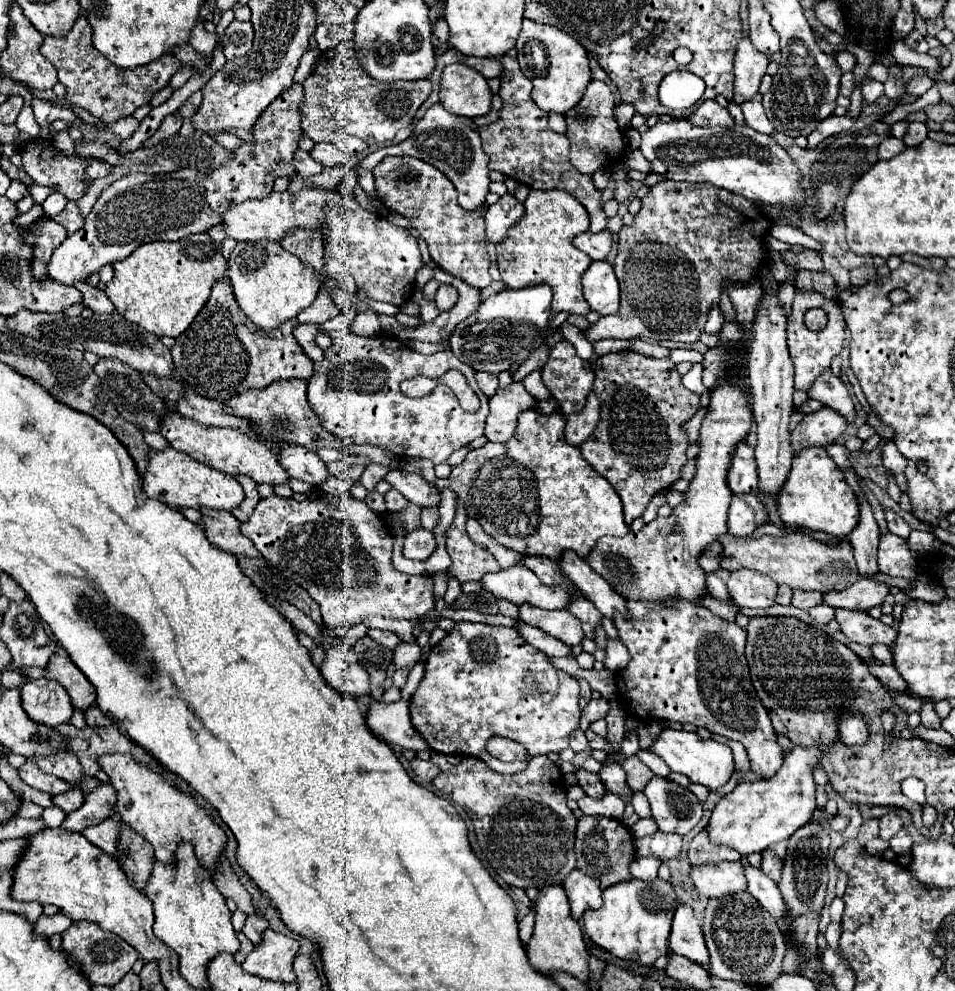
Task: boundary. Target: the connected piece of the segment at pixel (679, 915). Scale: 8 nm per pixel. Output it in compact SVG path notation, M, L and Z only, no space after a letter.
M685 904L677 906L673 928L671 928L671 938L669 938L669 948L675 954L681 954L689 958L691 962L709 970L709 950L705 946L701 926L697 918L693 916L693 910Z

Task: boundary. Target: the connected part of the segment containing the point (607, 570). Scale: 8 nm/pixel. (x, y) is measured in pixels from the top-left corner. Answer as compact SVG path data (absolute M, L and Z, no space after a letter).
M737 378L723 382L711 392L709 414L701 424L697 474L691 480L687 498L669 518L657 518L639 532L627 536L603 536L587 556L587 564L601 574L623 598L633 600L669 600L685 598L699 602L707 594L705 572L697 566L697 558L709 542L727 532L727 510L731 490L727 486L727 470L733 458L733 446L747 438L753 424L747 388Z

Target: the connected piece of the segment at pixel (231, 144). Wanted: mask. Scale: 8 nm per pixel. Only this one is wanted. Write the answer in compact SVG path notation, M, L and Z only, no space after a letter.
M221 132L221 134L215 134L213 136L217 142L221 142L221 146L225 146L227 150L235 150L239 144L241 144L241 138L233 136L233 134L227 134L227 132Z

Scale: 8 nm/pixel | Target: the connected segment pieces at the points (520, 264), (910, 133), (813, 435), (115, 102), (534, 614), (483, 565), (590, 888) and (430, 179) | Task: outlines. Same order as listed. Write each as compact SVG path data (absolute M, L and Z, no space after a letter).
M531 189L525 206L525 216L507 232L505 242L497 244L497 264L501 280L509 288L523 288L533 284L549 284L553 288L550 320L557 312L587 314L589 306L581 294L581 276L593 262L581 254L573 244L573 238L589 230L587 210L577 198L565 190Z
M911 122L903 136L903 142L907 148L913 148L913 146L919 146L925 138L927 138L927 126L923 122Z
M823 406L821 410L803 416L803 420L791 432L793 450L799 452L809 446L833 444L845 432L845 428L847 428L847 420L839 412Z
M79 16L69 34L61 38L47 36L41 44L41 54L53 62L59 72L59 82L67 86L67 96L59 102L61 106L81 106L105 124L117 122L131 116L139 106L149 104L153 94L169 84L171 76L181 68L181 60L173 54L165 54L149 64L137 66L137 70L125 70L113 66L99 50L91 44L93 30L85 16Z
M525 604L519 608L519 620L527 622L531 626L537 626L545 634L565 642L567 646L581 644L581 640L583 640L581 622L569 610L551 612L551 610L541 610L541 608Z
M457 500L455 520L447 530L447 552L453 562L449 574L455 576L461 584L481 580L487 572L501 570L493 554L469 538L469 534L465 532L465 520L467 520L465 504Z
M573 870L565 878L563 888L565 888L569 904L571 904L573 920L579 920L585 910L597 910L603 904L601 888L597 886L597 880L589 878L587 874L581 874L579 870Z
M387 156L373 168L377 198L393 212L405 216L413 228L425 238L431 258L447 274L461 278L473 288L487 288L489 276L489 252L485 240L485 208L469 214L457 206L457 192L453 184L437 168L411 156Z

